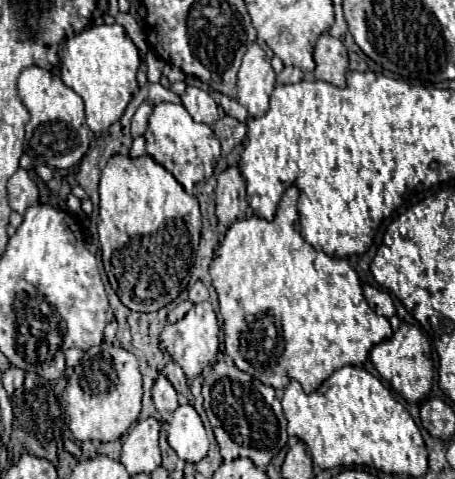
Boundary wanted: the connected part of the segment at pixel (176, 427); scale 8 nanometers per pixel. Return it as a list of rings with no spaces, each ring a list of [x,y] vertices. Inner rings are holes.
[[[189,403],[179,405],[173,413],[173,421],[169,425],[169,445],[181,459],[189,463],[201,461],[209,451],[203,421]]]

